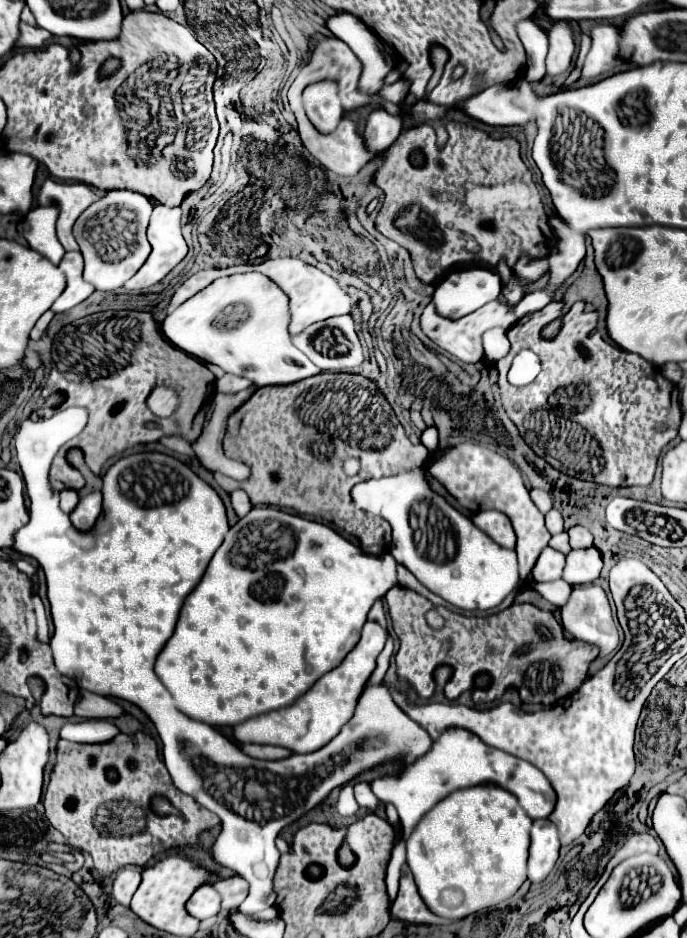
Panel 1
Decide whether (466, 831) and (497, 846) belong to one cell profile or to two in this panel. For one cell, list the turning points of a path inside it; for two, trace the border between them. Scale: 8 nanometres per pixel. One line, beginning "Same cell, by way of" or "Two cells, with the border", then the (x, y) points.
Same cell, by way of (483, 833)

